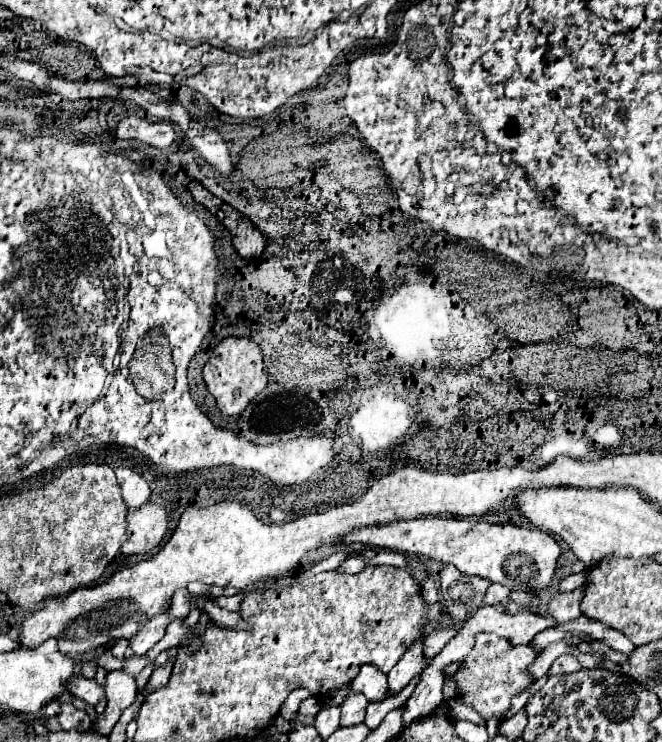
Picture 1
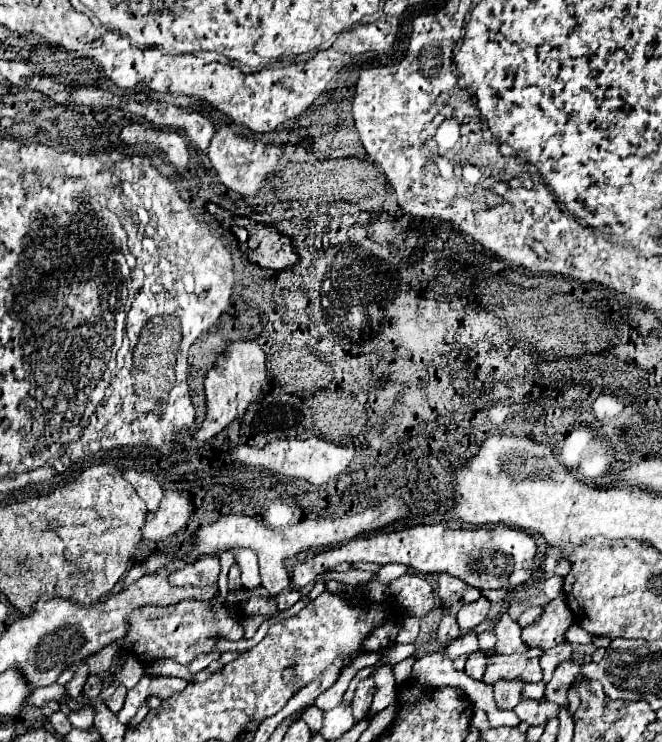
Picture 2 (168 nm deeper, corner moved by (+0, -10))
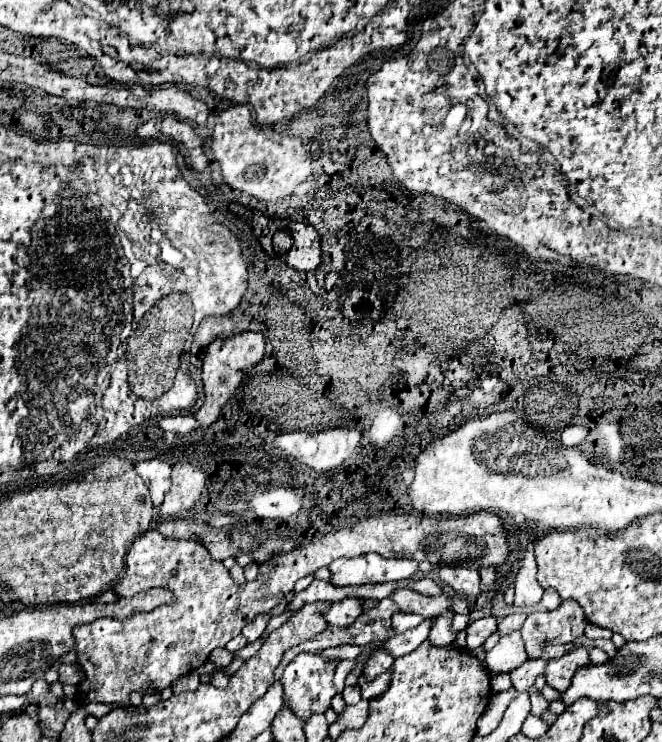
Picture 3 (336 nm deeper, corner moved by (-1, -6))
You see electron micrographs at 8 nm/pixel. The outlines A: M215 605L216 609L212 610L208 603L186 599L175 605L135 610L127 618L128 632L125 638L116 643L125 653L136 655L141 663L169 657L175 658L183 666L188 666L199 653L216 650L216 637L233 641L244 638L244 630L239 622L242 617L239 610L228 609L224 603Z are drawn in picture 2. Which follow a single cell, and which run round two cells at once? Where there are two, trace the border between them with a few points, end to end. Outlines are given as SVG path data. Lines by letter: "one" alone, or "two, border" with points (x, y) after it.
A: one

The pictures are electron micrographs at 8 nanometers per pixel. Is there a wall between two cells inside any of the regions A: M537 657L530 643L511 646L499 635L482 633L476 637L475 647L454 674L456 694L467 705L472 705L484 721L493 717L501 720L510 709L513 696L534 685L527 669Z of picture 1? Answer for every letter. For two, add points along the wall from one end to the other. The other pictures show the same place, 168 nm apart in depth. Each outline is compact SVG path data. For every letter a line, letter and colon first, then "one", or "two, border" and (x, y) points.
A: one

